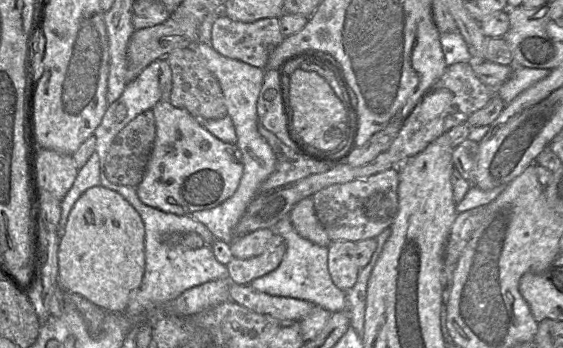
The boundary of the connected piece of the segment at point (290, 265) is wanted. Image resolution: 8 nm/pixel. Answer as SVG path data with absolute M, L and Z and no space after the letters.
M289 216L284 217L272 228L286 241L287 250L280 265L272 272L250 283L250 286L270 295L307 300L322 306L330 313L348 309L347 292L338 288L328 269L328 247L317 245L302 237L293 227Z

